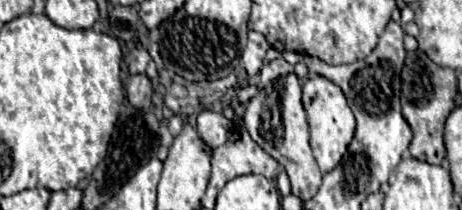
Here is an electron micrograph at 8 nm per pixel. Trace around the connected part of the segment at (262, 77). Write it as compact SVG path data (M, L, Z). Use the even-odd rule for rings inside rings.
M277 58L277 60L271 60L269 64L265 64L259 72L259 84L265 86L269 80L275 80L279 76L287 76L293 72L293 66L287 64L283 58Z

